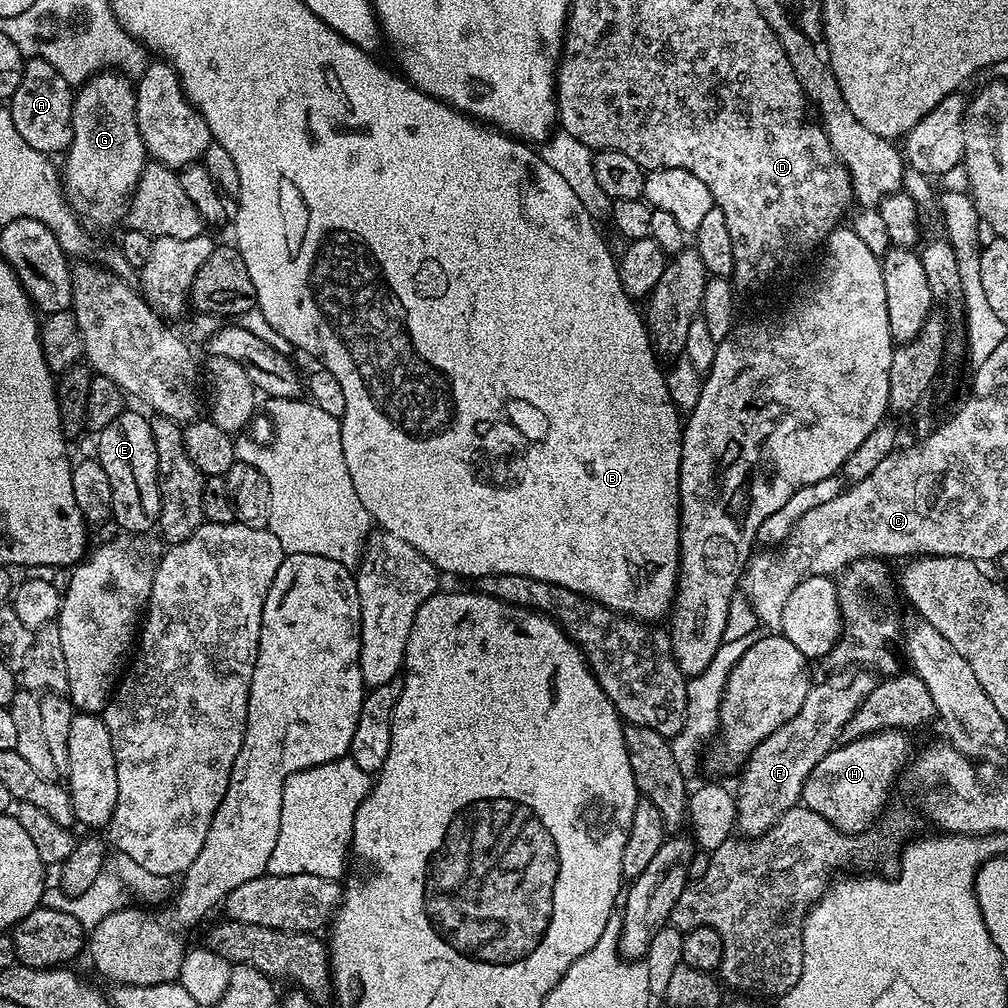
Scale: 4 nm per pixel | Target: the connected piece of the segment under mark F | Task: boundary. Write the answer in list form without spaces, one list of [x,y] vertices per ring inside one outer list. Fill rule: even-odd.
[[[860,671],[864,672],[838,672],[834,676],[826,677],[821,684],[813,683],[806,694],[806,702],[802,702],[802,710],[798,710],[798,714],[790,718],[790,722],[778,726],[778,730],[774,730],[774,734],[763,740],[745,759],[742,771],[739,773],[740,785],[734,788],[735,827],[741,837],[751,838],[766,834],[766,830],[770,830],[770,826],[774,826],[774,822],[778,822],[778,818],[786,814],[786,810],[795,808],[801,803],[802,786],[810,776],[810,770],[814,770],[814,766],[818,766],[818,762],[822,762],[822,758],[826,758],[826,754],[837,747],[846,722],[850,722],[858,706],[862,706],[870,690],[874,690],[874,686],[878,683],[877,677],[871,671]]]

